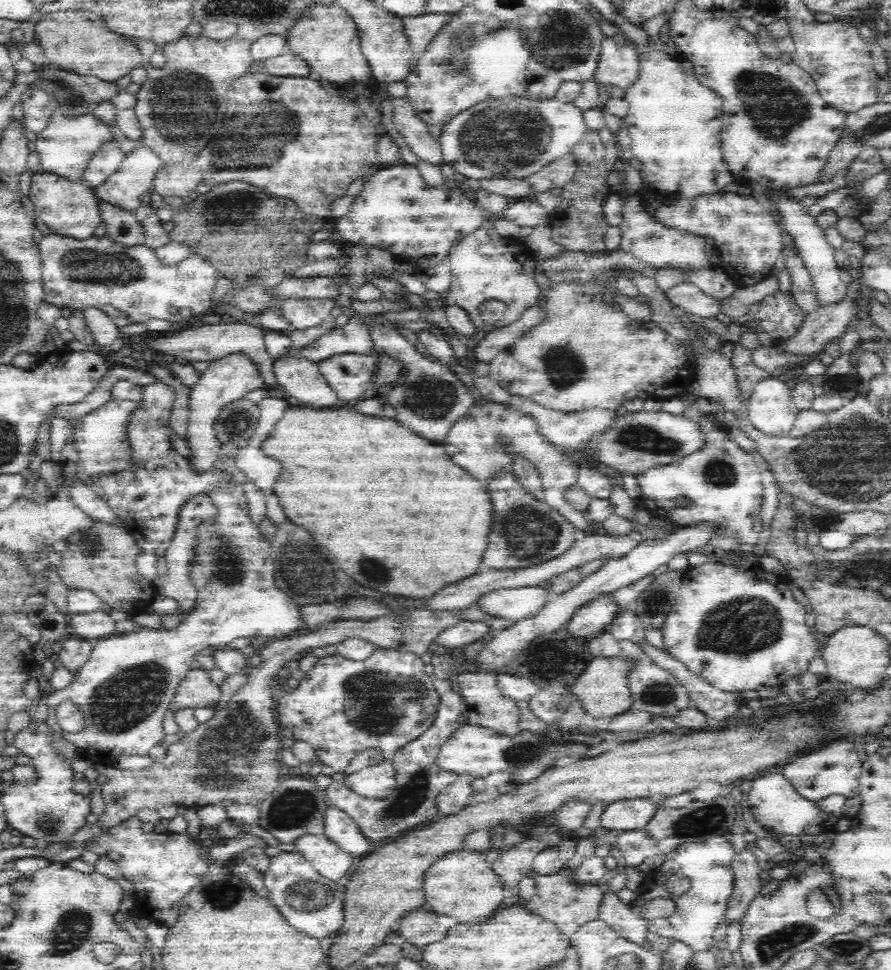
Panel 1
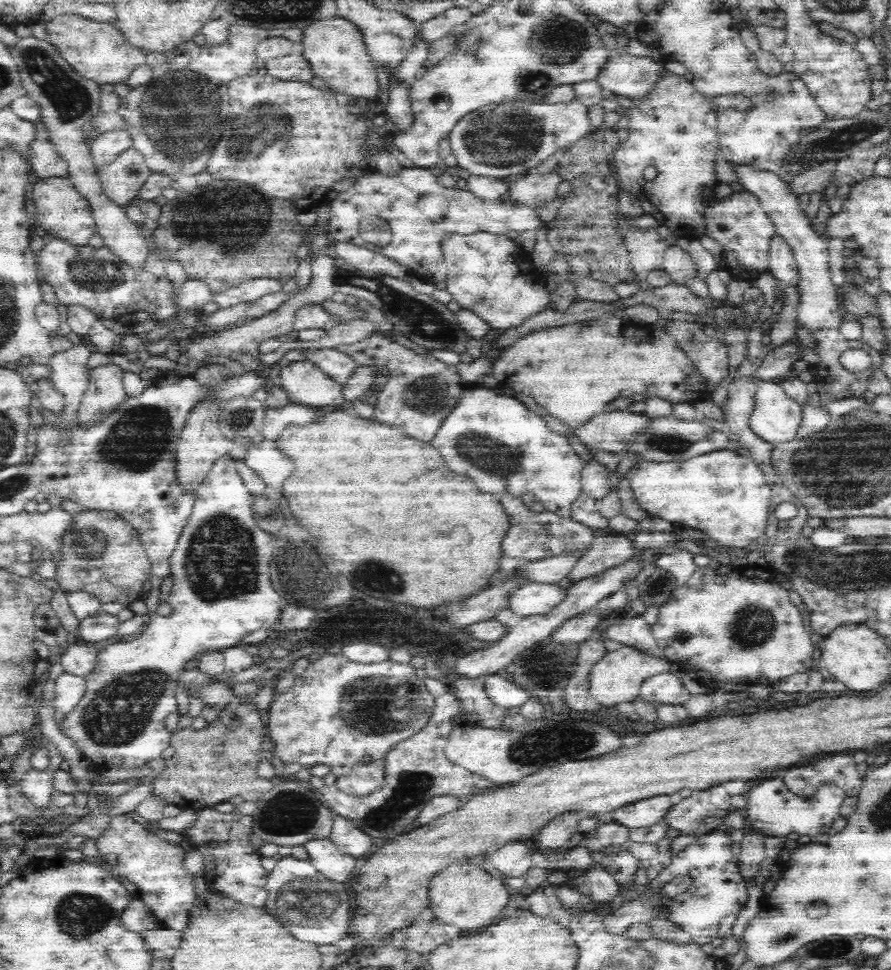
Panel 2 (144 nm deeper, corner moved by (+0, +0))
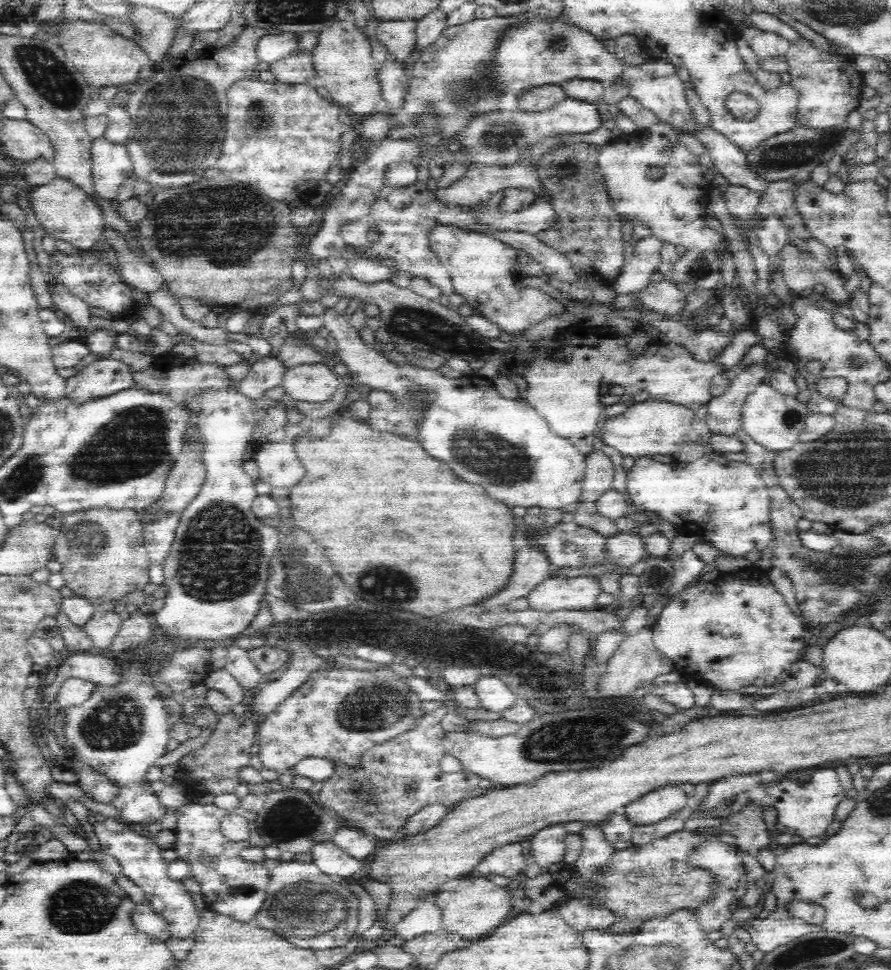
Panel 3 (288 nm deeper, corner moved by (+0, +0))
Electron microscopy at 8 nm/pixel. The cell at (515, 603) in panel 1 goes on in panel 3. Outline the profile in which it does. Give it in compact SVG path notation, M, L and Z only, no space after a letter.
M546 578L538 586L532 588L532 592L526 596L530 610L552 614L552 612L564 612L564 610L596 610L596 598L602 594L600 584L596 578Z

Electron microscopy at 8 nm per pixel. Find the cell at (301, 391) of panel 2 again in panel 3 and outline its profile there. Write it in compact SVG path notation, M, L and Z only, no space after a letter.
M298 364L288 368L282 388L298 402L322 404L342 388L342 380L324 364Z

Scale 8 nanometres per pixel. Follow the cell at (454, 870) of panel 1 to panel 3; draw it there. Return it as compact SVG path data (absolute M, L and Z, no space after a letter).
M482 874L462 876L456 890L438 892L434 898L434 904L442 912L444 930L448 930L454 938L468 938L468 940L478 940L478 936L488 936L490 932L494 932L494 928L504 922L504 916L512 906L510 896L506 896L506 890L496 886L492 880L488 880Z

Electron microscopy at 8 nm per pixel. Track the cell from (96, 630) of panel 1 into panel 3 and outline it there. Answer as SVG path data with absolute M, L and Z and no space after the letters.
M100 608L94 612L94 618L90 618L86 624L84 624L84 630L92 642L92 646L102 652L106 648L110 648L122 628L122 622L120 620L120 614L116 612L102 612Z

